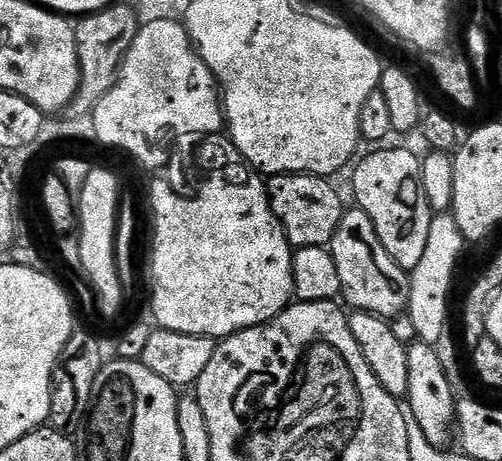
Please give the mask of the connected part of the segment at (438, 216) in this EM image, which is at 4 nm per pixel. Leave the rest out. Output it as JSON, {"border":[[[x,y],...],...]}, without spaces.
{"border":[[[438,212],[430,219],[428,232],[428,248],[424,250],[424,257],[420,264],[410,274],[410,304],[408,313],[418,330],[418,338],[426,334],[445,334],[446,317],[450,314],[450,285],[454,282],[454,269],[458,266],[458,257],[462,254],[464,239],[453,213]]]}

